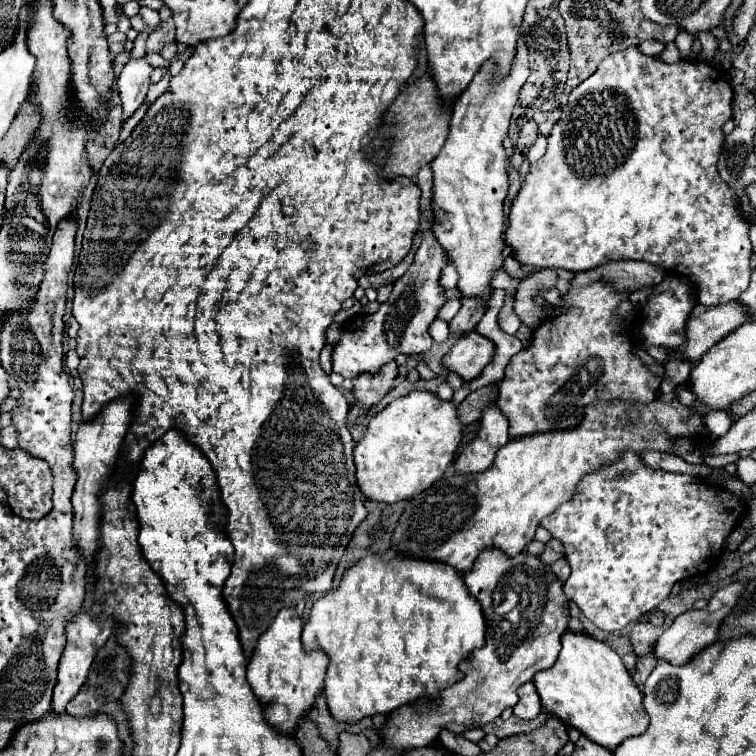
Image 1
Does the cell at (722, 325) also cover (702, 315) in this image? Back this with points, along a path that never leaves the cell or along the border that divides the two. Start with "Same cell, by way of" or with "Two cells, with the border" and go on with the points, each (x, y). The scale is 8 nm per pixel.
Same cell, by way of (717, 315)

